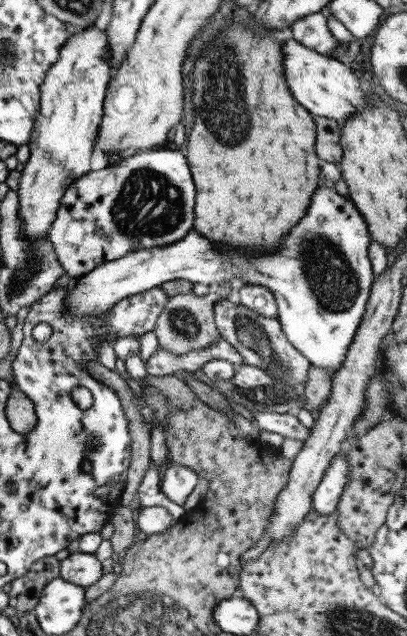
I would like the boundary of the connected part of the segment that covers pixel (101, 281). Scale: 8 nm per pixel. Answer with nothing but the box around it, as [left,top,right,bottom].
[63,181,374,376]

